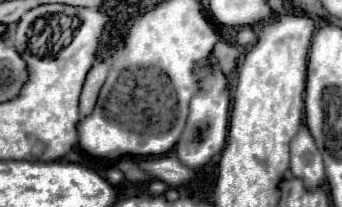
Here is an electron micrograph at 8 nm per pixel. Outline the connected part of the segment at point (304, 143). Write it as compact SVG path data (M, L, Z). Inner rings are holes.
M301 128L297 138L293 138L291 172L293 172L293 176L299 176L305 182L305 186L309 186L309 188L317 188L325 182L323 156L317 150L315 140L307 128Z

